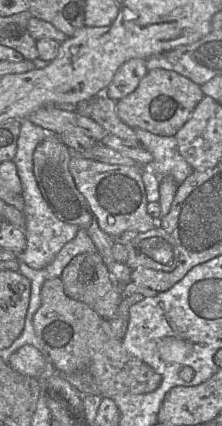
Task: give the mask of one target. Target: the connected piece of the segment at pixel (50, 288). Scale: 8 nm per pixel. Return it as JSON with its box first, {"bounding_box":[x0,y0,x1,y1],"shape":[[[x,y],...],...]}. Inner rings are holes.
{"bounding_box":[33,277,162,398],"shape":[[[60,277],[46,280],[43,283],[41,305],[34,314],[33,327],[56,371],[59,373],[69,373],[76,370],[89,371],[99,389],[98,395],[102,397],[112,398],[115,395],[123,394],[146,394],[155,391],[161,384],[162,377],[160,374],[124,349],[122,341],[113,334],[109,320],[102,318],[87,304],[74,300],[65,294]]]}

